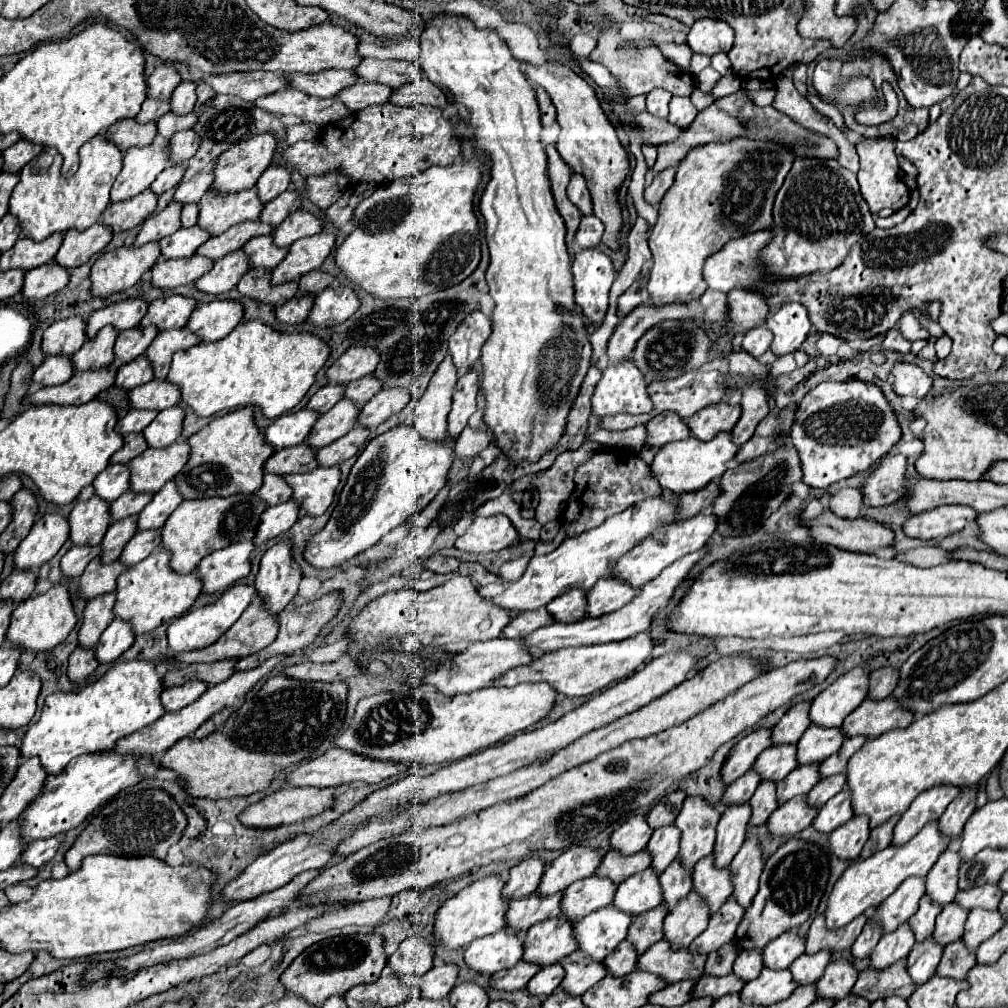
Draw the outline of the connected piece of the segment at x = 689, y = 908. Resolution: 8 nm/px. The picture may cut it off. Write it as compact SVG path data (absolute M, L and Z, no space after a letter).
M690 892L664 920L664 940L672 950L688 948L690 942L700 936L708 926L710 914L706 914L706 906L694 898Z

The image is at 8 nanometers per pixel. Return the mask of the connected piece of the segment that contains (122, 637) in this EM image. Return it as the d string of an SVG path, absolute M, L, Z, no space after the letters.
M112 620L94 648L96 660L100 664L112 664L118 656L122 656L132 646L132 642L134 642L134 634L130 630L130 624L122 620Z

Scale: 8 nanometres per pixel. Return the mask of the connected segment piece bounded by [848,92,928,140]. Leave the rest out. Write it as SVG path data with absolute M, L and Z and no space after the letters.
M898 92L898 98L900 98L900 110L898 110L896 118L888 120L886 124L878 124L878 126L864 126L864 124L858 124L854 118L850 118L848 128L862 136L898 134L898 140L904 140L904 132L906 132L908 140L918 136L928 126L928 108L912 108L906 102L902 92Z

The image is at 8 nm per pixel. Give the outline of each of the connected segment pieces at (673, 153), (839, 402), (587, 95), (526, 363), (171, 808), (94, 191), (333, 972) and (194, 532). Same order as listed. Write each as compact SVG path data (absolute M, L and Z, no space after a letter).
M740 88L736 94L732 96L726 96L726 98L720 98L716 100L714 104L710 104L708 108L700 110L698 116L694 118L694 122L680 132L680 136L674 140L674 142L668 142L668 144L662 144L658 146L658 160L652 168L654 174L658 174L660 170L666 170L666 168L672 168L672 166L678 166L680 160L686 156L686 152L694 146L700 146L704 142L724 142L724 140L730 140L730 138L738 138L738 136L746 136L746 138L770 138L770 140L778 140L782 144L788 144L788 146L794 146L794 154L796 156L812 156L812 158L836 158L836 144L826 138L826 136L820 136L820 134L814 134L802 126L798 126L794 120L790 120L786 114L778 112L776 108L772 106L756 106L750 96L748 96L748 90L746 88Z
M856 378L848 382L822 382L816 388L812 388L798 402L796 420L790 430L790 442L796 446L802 462L802 472L804 472L802 480L812 488L828 488L830 484L842 478L868 470L882 456L886 456L900 438L902 438L902 428L884 392L874 382L862 382Z
M544 62L540 66L528 64L526 76L532 84L542 86L552 98L558 112L558 124L560 124L560 136L558 136L556 148L560 156L564 158L564 162L572 168L572 172L580 172L586 178L590 194L592 194L592 202L594 202L594 214L606 226L602 242L616 250L620 246L618 232L622 228L622 214L618 206L616 188L622 186L624 178L630 172L628 152L618 140L616 126L610 122L610 118L602 110L594 88L568 66L562 66L556 62Z
M450 16L444 20L444 24L434 24L432 28L426 28L420 34L420 64L422 70L426 72L428 80L432 80L434 84L438 84L440 88L444 88L448 102L456 108L456 120L464 122L468 126L472 126L474 130L474 138L472 144L478 152L486 152L490 158L490 180L484 186L484 192L480 196L480 214L484 218L484 232L486 232L486 242L488 242L488 252L490 252L490 266L486 270L486 280L490 286L490 296L494 298L494 312L492 312L492 334L490 338L484 342L482 346L482 378L480 378L480 390L484 394L484 424L490 428L492 438L496 440L496 446L500 448L502 456L506 456L506 460L510 464L518 464L518 462L538 462L538 458L542 458L544 454L552 452L560 438L564 436L566 430L566 420L568 414L572 410L574 398L578 396L580 384L590 368L592 362L592 346L588 342L588 330L584 324L584 316L582 310L576 306L574 302L574 278L572 278L572 258L566 246L566 224L556 208L554 202L554 194L550 188L550 180L548 180L548 156L544 152L544 146L540 142L540 132L542 132L542 122L540 122L540 108L538 108L538 100L536 100L536 92L532 88L532 84L526 80L526 76L520 72L520 62L510 54L506 42L492 30L478 30L468 18L462 16Z
M146 790L140 794L122 794L104 806L92 824L76 838L74 846L66 852L66 864L70 870L78 870L88 854L164 858L168 848L182 838L184 828L186 814L168 792Z
M102 136L92 138L80 148L80 168L72 178L60 174L62 156L54 148L44 148L22 172L10 196L10 214L18 218L22 234L34 242L46 240L50 234L66 234L70 228L86 230L96 224L108 206L110 188L122 168L122 152Z
M378 934L364 936L336 936L312 944L282 974L282 986L286 992L306 1000L312 1006L320 1006L330 996L344 996L350 988L358 984L370 984L378 980L382 968L386 966L386 954L382 948L382 938Z
M236 494L230 498L204 498L194 502L182 502L162 526L162 548L170 552L170 568L176 574L190 574L198 562L232 542L248 542L254 538L260 514L266 510L264 502L256 494Z

